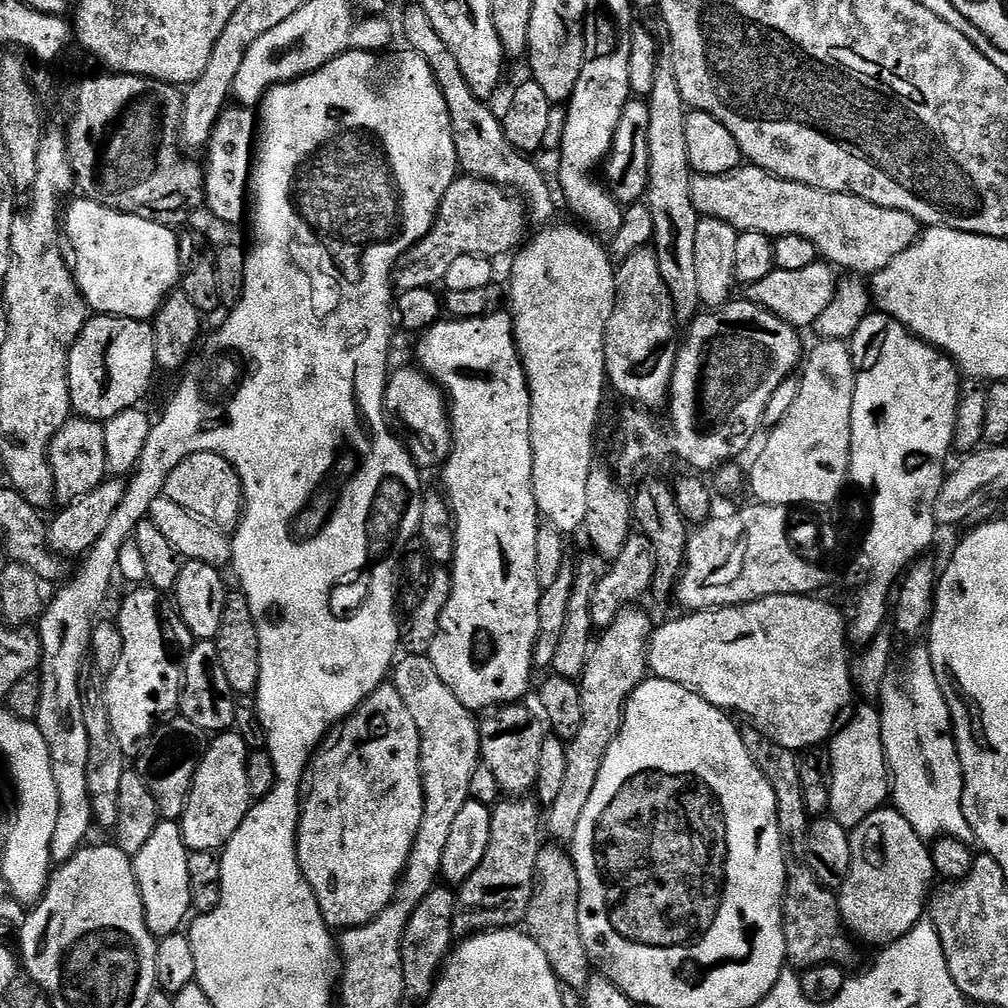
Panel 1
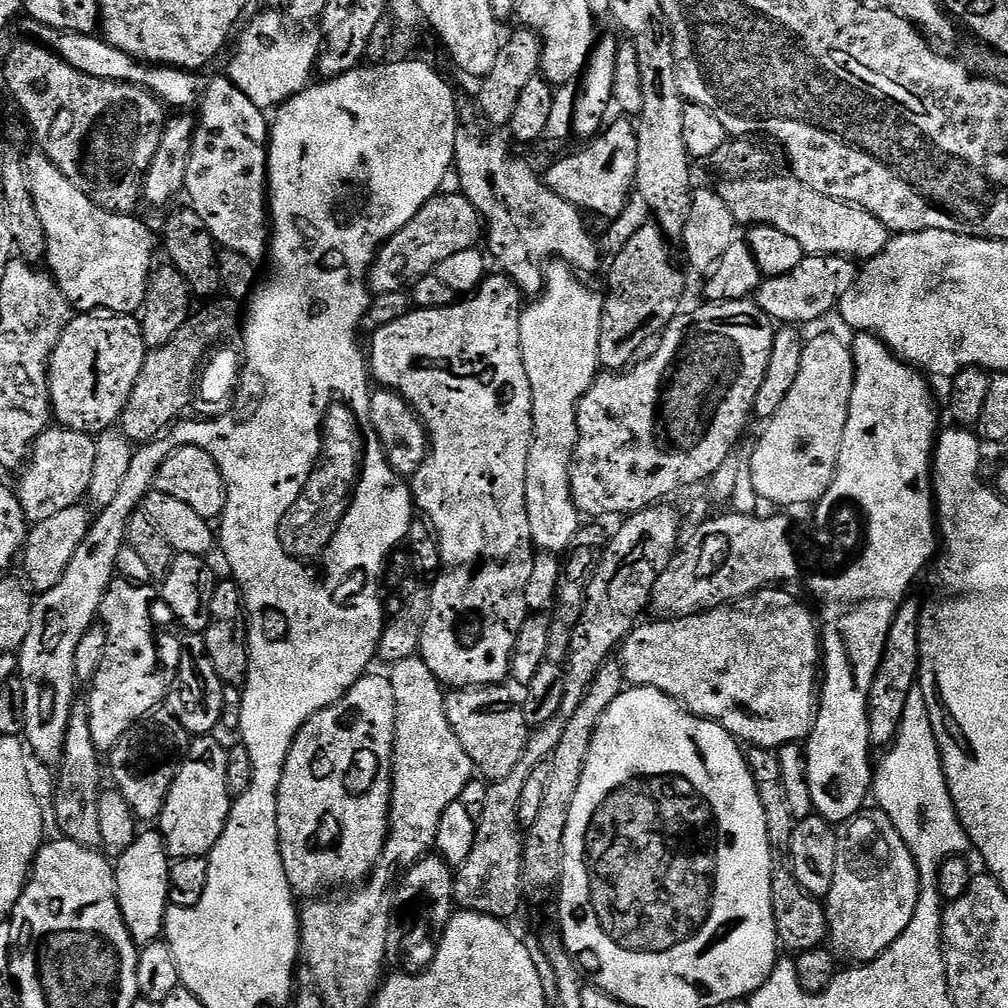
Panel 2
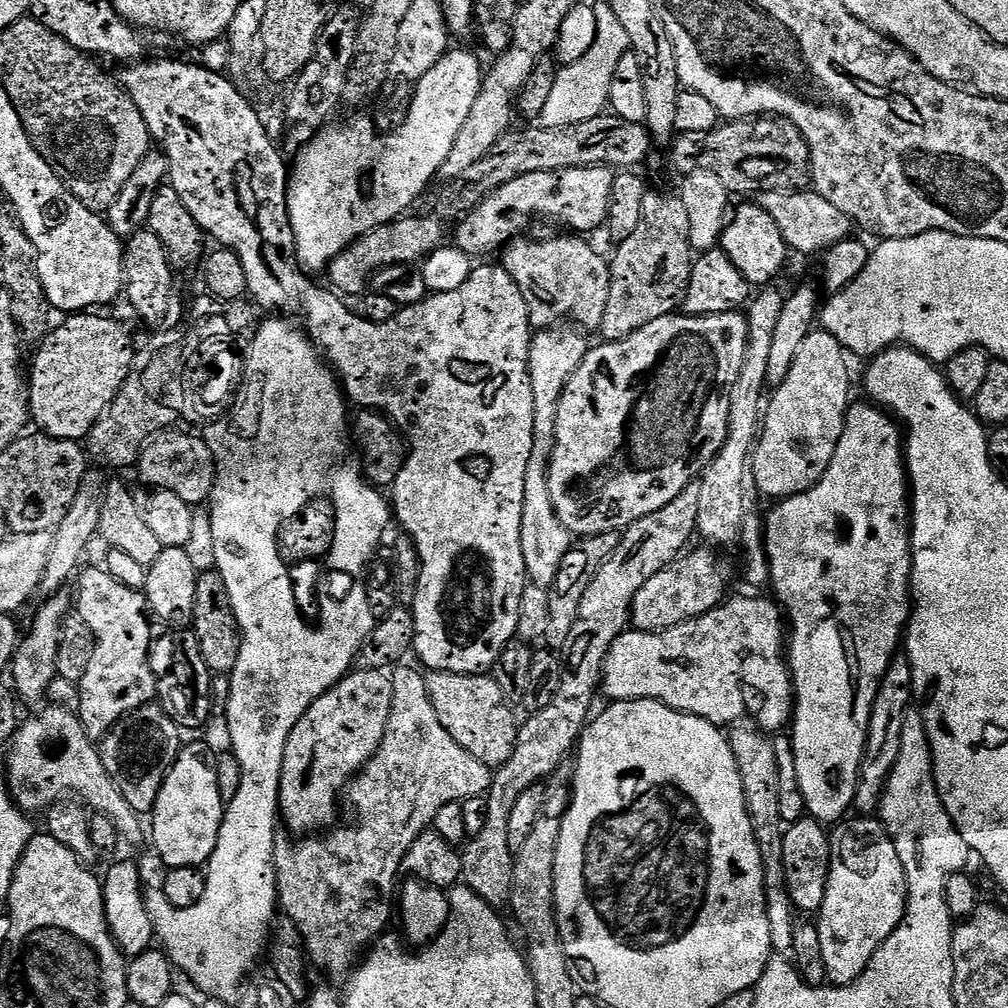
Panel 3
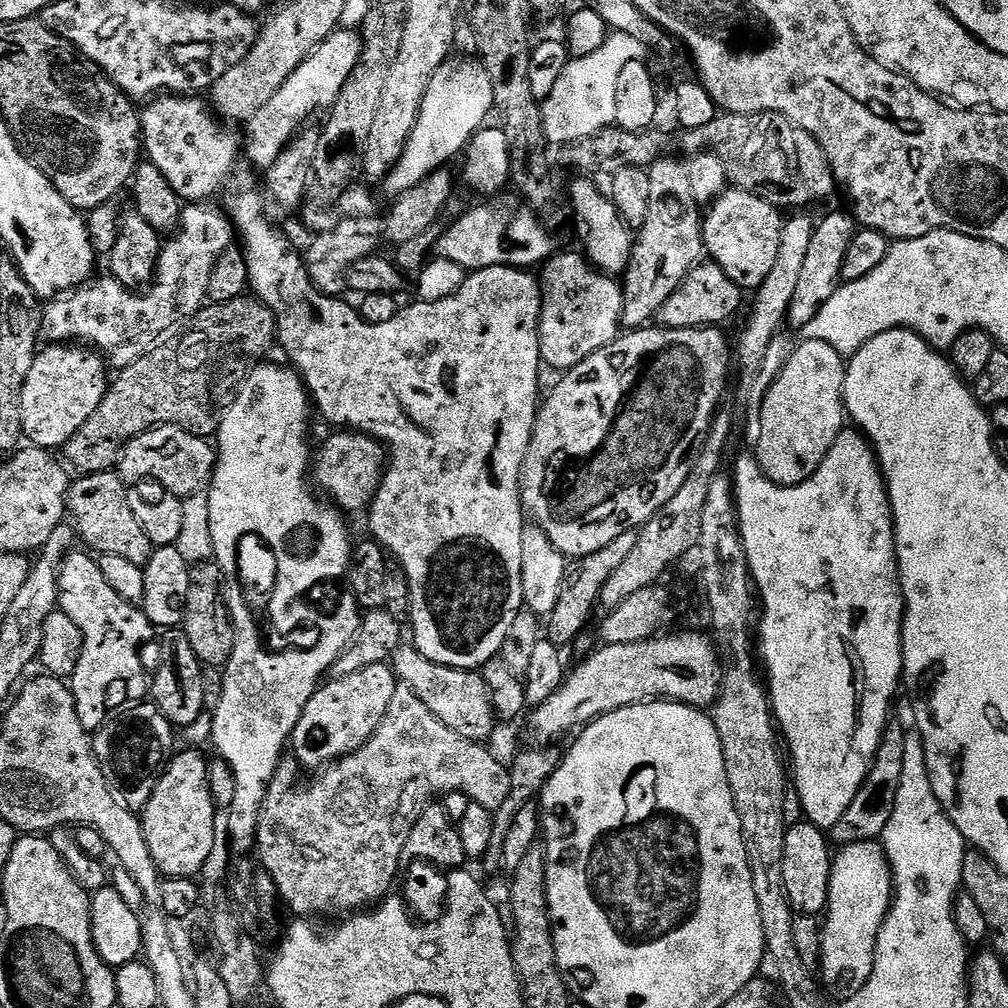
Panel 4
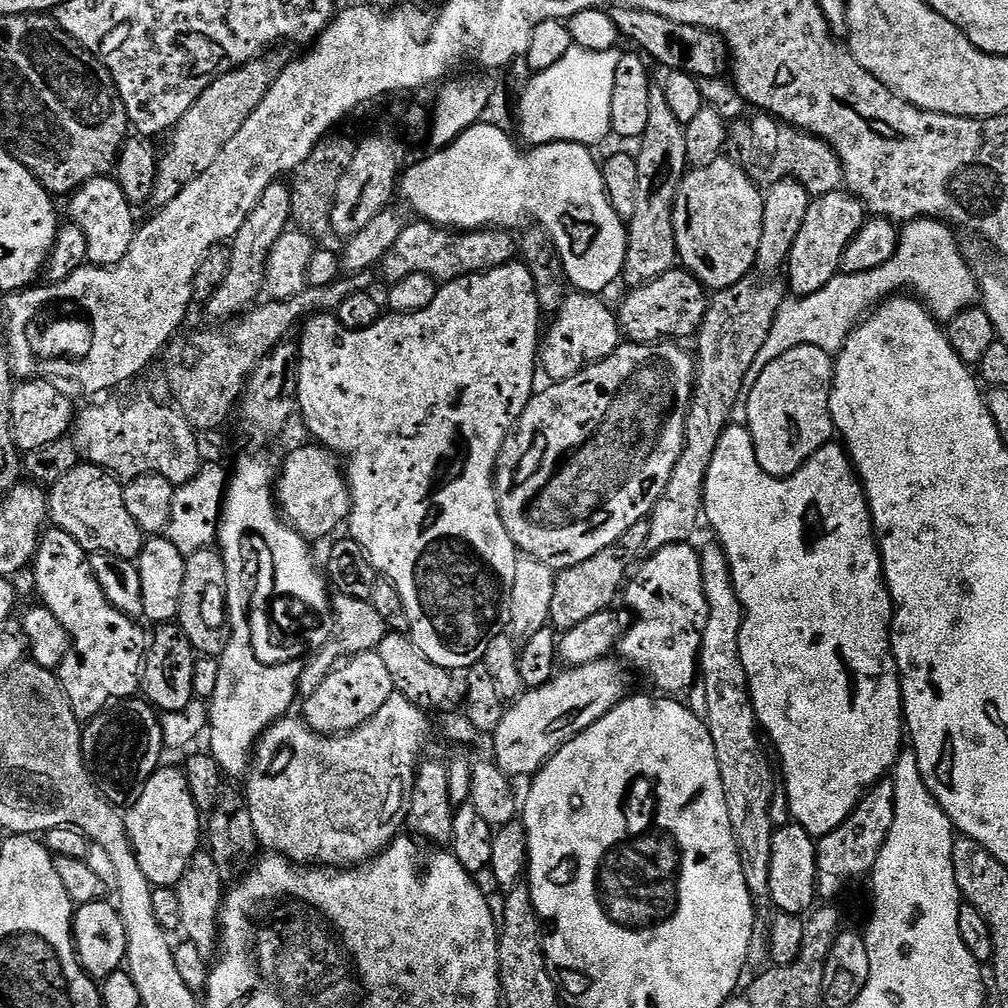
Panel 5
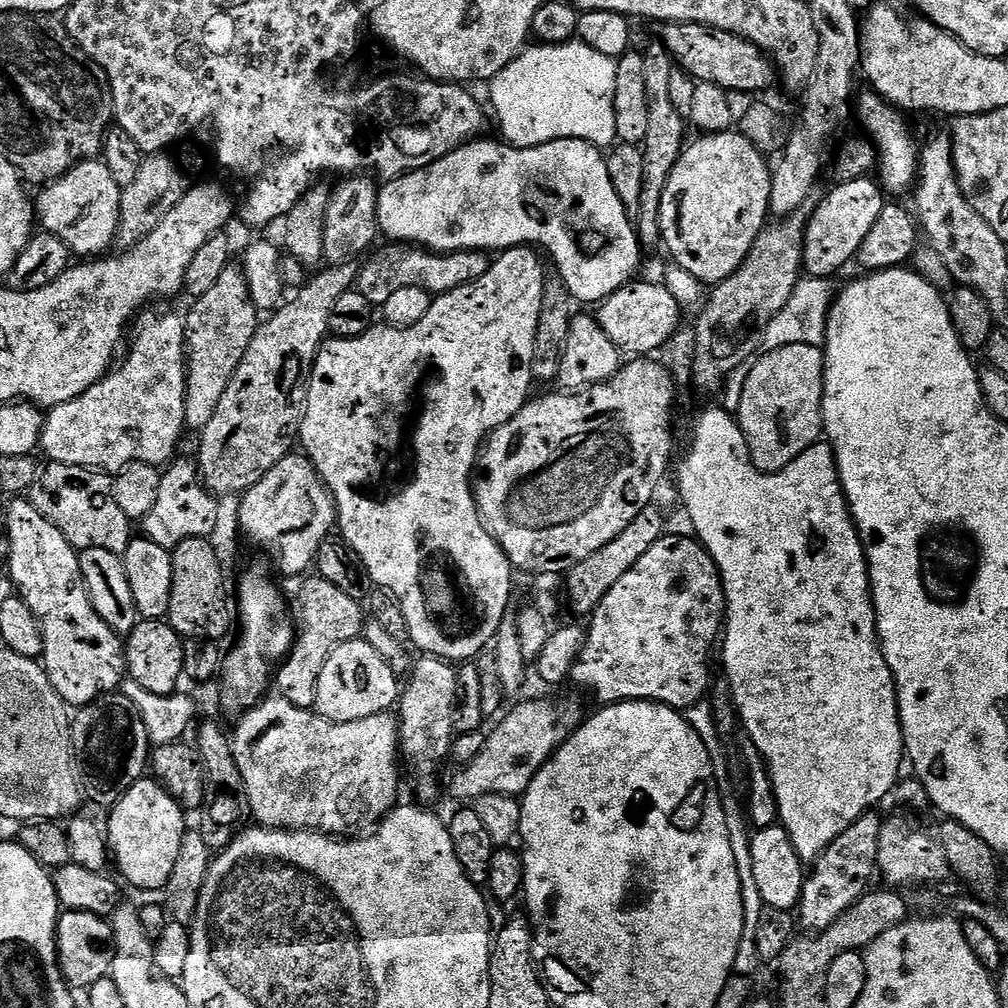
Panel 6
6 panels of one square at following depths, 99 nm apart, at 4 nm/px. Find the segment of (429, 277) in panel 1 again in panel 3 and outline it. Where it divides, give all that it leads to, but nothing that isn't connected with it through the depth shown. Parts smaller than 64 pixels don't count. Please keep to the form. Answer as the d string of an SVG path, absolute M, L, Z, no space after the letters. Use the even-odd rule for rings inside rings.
M413 214L405 215L399 220L392 220L361 236L351 244L338 258L332 260L328 267L331 287L345 297L358 298L367 293L372 274L388 265L416 264L427 259L436 248L444 243L445 227L434 216L416 218Z

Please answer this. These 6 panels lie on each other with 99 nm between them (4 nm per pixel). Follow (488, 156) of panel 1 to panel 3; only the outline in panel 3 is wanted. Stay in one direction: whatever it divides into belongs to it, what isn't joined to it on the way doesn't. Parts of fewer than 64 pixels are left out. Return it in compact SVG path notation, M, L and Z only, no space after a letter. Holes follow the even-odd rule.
M560 234L564 236L552 236L549 240L523 240L517 238L508 241L502 249L502 266L518 282L522 294L526 298L528 307L528 321L533 329L543 330L561 322L571 322L581 329L599 329L604 323L606 314L606 302L610 298L610 286L612 285L612 270L607 259L604 260L587 244L585 237L580 234Z

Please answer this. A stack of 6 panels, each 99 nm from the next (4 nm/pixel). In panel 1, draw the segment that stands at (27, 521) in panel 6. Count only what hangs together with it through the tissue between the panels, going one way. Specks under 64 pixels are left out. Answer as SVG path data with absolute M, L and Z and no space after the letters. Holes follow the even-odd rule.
M140 586L120 604L120 613L114 617L124 641L117 664L102 684L106 710L110 714L112 739L121 753L139 753L148 737L165 718L180 707L181 669L168 657L164 645L164 628L160 625L160 612L156 607L161 593L151 586Z

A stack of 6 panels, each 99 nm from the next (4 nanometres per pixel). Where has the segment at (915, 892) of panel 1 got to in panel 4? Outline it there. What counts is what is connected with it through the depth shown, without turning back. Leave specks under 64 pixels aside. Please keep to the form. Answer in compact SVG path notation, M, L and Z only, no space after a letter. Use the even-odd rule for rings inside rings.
M874 840L854 842L843 845L833 855L818 965L823 991L833 1001L849 1000L866 986L866 982L870 982L878 934L888 907L892 905L892 893L892 867L888 864L883 843Z

